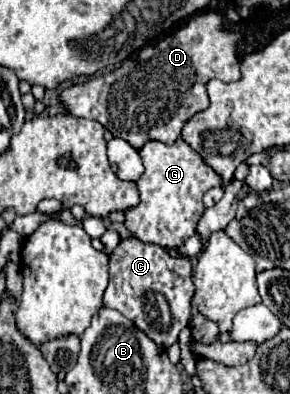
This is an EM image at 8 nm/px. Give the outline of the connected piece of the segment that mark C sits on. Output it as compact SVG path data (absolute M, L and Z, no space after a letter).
M122 239L110 255L110 283L104 293L104 307L126 315L158 347L166 349L178 341L180 329L192 317L192 297L192 269L186 257L174 255L158 245L142 243L140 239Z

